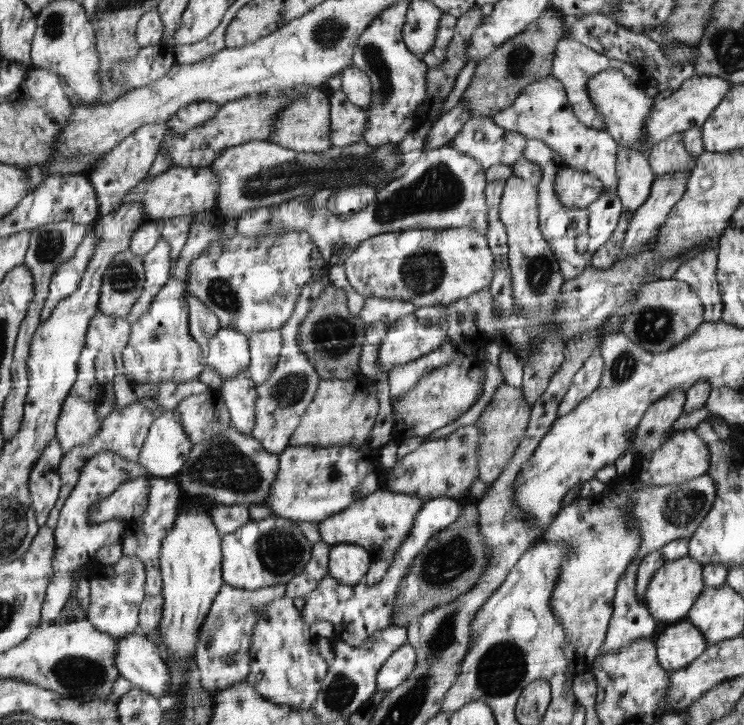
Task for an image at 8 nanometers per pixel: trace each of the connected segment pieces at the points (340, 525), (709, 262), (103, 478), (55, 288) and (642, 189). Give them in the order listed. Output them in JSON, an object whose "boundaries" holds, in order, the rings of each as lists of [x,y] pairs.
{"boundaries":[[[[377,490],[357,499],[345,511],[317,522],[317,529],[322,542],[326,544],[352,543],[362,545],[370,552],[372,558],[382,558],[391,565],[397,548],[402,541],[406,540],[415,516],[427,500],[428,498],[418,498],[406,493]]],[[[706,247],[695,257],[684,261],[671,276],[674,280],[688,283],[701,297],[705,308],[705,322],[719,322],[723,303],[716,276],[717,250]]],[[[110,451],[95,454],[82,470],[81,478],[72,494],[65,500],[57,528],[53,531],[56,537],[57,551],[53,560],[54,578],[50,580],[48,594],[41,608],[41,618],[50,622],[55,619],[65,605],[74,585],[74,574],[79,572],[79,567],[92,559],[103,546],[118,544],[125,532],[126,518],[119,516],[100,524],[89,521],[89,508],[99,498],[106,498],[109,494],[119,490],[119,486],[126,481],[146,474],[145,468],[139,462],[128,462],[122,456]]],[[[90,232],[86,236],[86,244],[78,249],[77,255],[57,268],[56,274],[49,282],[49,297],[40,311],[40,323],[50,317],[56,305],[76,291],[98,240],[95,232]]],[[[619,146],[616,160],[616,193],[623,208],[632,214],[649,198],[656,177],[648,157],[640,151]]]]}

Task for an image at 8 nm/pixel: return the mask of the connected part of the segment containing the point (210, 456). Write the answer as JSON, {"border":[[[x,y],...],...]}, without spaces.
{"border":[[[231,425],[214,439],[192,444],[189,458],[178,472],[184,496],[211,500],[220,505],[259,504],[264,505],[271,494],[271,484],[280,471],[280,455],[268,452],[252,436],[242,435]]]}

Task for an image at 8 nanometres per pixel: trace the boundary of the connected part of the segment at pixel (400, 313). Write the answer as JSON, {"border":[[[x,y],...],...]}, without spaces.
{"border":[[[364,297],[360,318],[365,324],[378,321],[390,325],[396,320],[412,315],[415,311],[417,311],[416,306],[402,300]]]}

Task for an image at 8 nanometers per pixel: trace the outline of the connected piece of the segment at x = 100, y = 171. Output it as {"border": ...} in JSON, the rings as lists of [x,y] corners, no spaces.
{"border":[[[166,123],[145,124],[98,159],[96,164],[88,170],[86,174],[96,191],[101,217],[114,212],[121,204],[123,196],[126,196],[140,181],[148,176],[150,167],[152,167],[160,144],[162,144],[167,132]]]}

